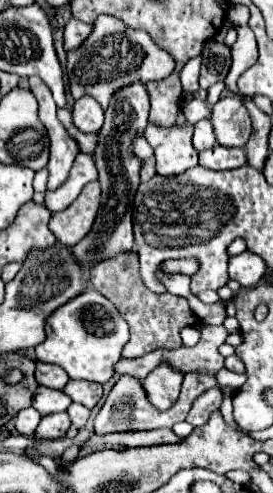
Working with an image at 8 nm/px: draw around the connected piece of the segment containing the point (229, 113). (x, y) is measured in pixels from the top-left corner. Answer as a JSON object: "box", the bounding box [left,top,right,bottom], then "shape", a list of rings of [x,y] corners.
{"box":[211,95,251,147],"shape":[[[237,95],[221,97],[213,105],[211,123],[215,137],[223,147],[245,147],[251,135],[249,113]]]}

